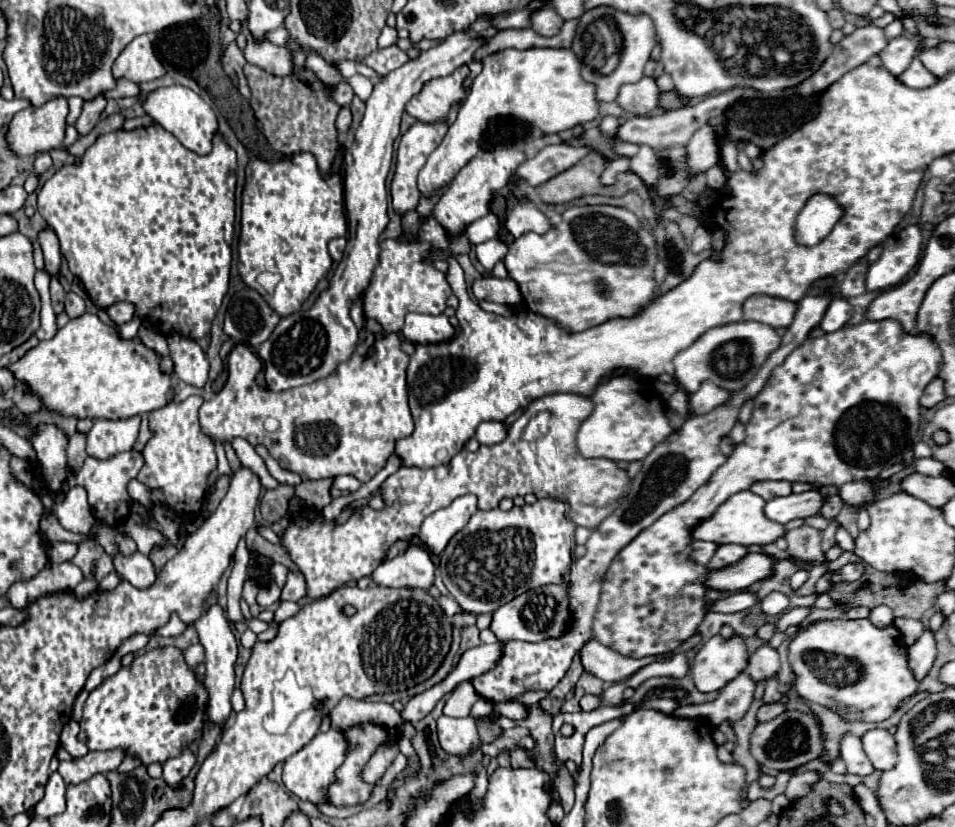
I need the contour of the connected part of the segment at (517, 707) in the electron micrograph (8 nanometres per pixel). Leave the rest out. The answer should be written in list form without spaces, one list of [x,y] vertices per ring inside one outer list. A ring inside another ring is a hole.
[[[500,702],[494,704],[494,710],[510,720],[524,720],[528,718],[528,706],[520,704],[520,702]]]

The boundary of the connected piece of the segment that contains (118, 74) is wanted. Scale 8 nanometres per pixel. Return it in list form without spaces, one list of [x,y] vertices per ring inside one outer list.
[[[136,36],[124,52],[116,58],[112,66],[112,74],[116,80],[126,78],[136,84],[160,78],[164,74],[164,66],[154,54],[152,42],[148,36]]]

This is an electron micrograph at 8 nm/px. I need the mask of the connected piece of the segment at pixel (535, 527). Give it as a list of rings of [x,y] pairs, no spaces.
[[[536,500],[534,504],[514,506],[510,510],[478,510],[470,522],[450,538],[448,546],[440,556],[440,576],[448,592],[460,604],[462,610],[472,614],[488,614],[498,606],[514,600],[524,590],[540,588],[546,584],[560,584],[568,574],[574,558],[572,552],[576,548],[574,530],[576,524],[568,516],[570,506],[562,500]]]

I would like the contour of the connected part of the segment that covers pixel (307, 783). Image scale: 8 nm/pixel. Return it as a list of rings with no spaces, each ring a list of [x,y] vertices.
[[[338,730],[318,732],[304,748],[300,748],[296,754],[284,760],[282,770],[284,786],[300,800],[310,800],[314,804],[326,802],[326,794],[322,790],[334,780],[334,770],[342,764],[344,754],[346,754],[346,740]]]

